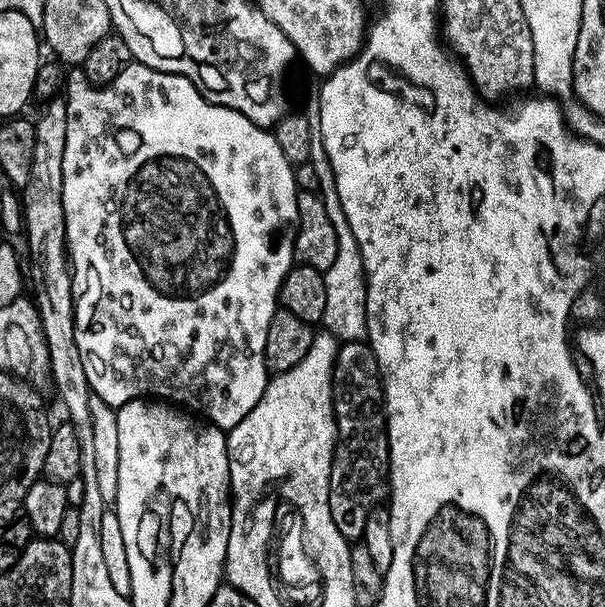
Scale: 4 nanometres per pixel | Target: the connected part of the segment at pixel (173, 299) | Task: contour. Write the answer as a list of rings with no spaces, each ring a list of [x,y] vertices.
[[[133,61],[132,65],[127,66],[114,81],[109,82],[106,86],[98,86],[88,81],[83,69],[72,68],[69,70],[72,71],[66,74],[68,91],[64,95],[62,94],[62,101],[66,108],[66,152],[62,152],[62,212],[64,213],[64,223],[66,224],[68,260],[72,268],[72,299],[76,301],[74,304],[74,340],[78,344],[78,356],[82,356],[82,368],[86,368],[88,388],[95,397],[101,398],[106,405],[113,408],[118,408],[127,402],[133,402],[135,398],[147,399],[151,396],[156,400],[167,400],[169,403],[179,404],[189,411],[201,410],[205,414],[201,415],[211,425],[225,432],[233,430],[252,411],[254,404],[258,404],[258,400],[262,400],[264,390],[268,387],[270,371],[268,365],[264,363],[266,332],[270,328],[270,320],[278,308],[282,280],[294,265],[294,251],[296,248],[296,221],[298,220],[298,200],[296,196],[298,187],[293,163],[288,162],[286,156],[282,156],[282,148],[278,148],[275,133],[269,132],[263,126],[254,125],[249,118],[234,112],[230,108],[207,102],[201,96],[200,89],[182,76],[158,72],[154,68],[143,66],[142,63]]]

